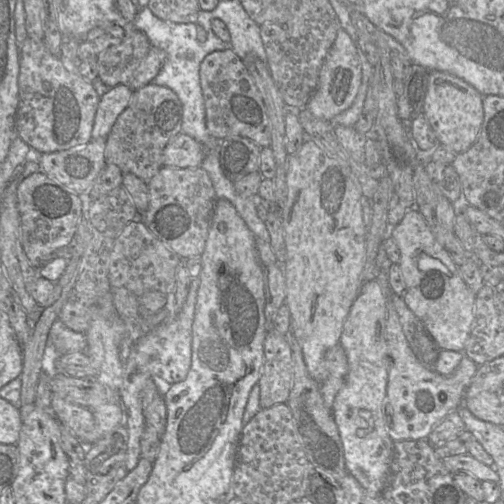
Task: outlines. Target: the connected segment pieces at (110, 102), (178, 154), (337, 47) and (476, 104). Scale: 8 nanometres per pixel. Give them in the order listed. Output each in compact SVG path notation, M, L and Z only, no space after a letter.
M119 84L111 87L100 97L92 129L92 140L107 137L119 115L129 105L133 92L128 85Z
M179 133L165 147L161 164L173 168L197 168L205 158L204 147L191 136Z
M341 29L320 69L318 86L305 108L314 117L331 121L353 104L361 86L361 81L362 70L359 49L350 36Z
M440 71L430 72L423 115L440 145L460 154L474 144L483 123L483 98L484 95L477 89L456 76Z

